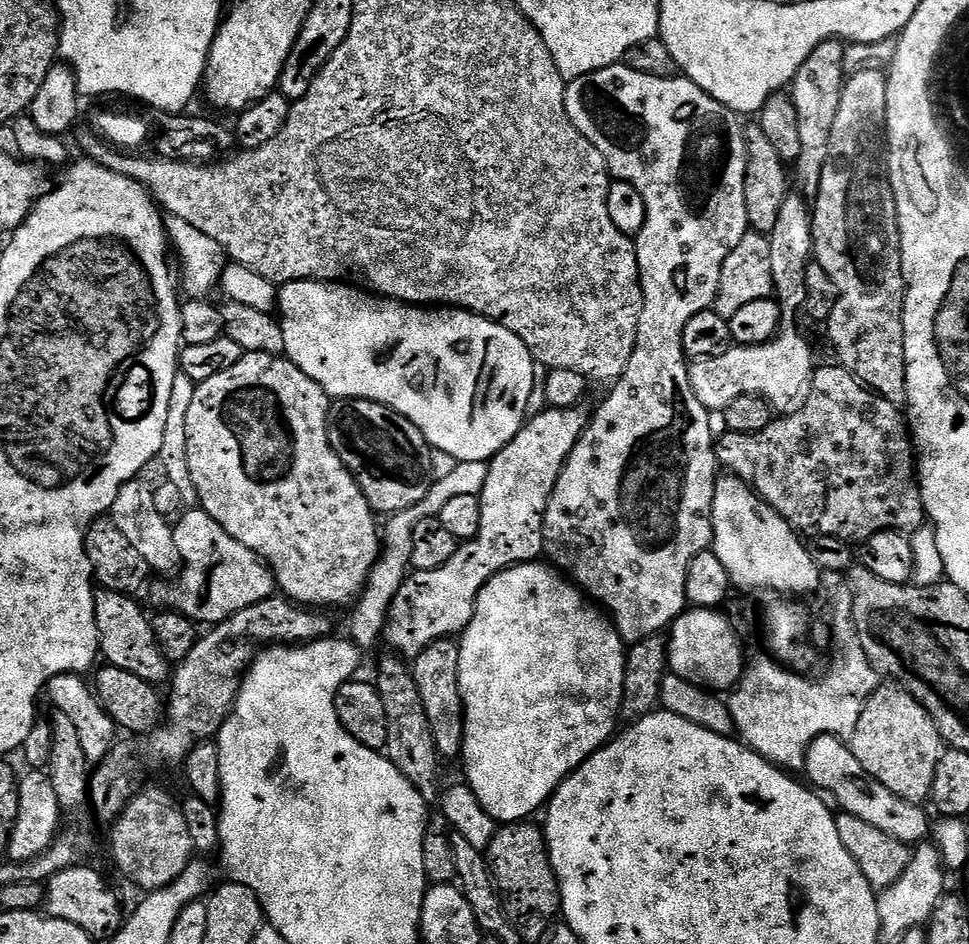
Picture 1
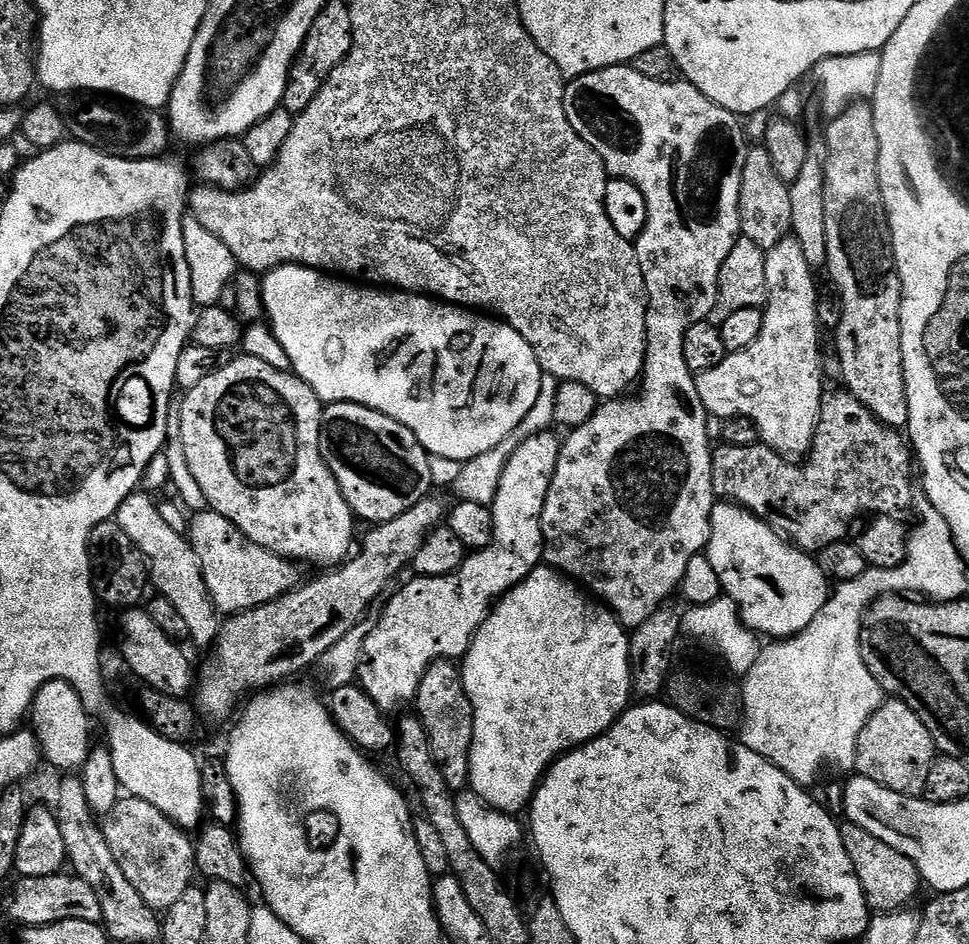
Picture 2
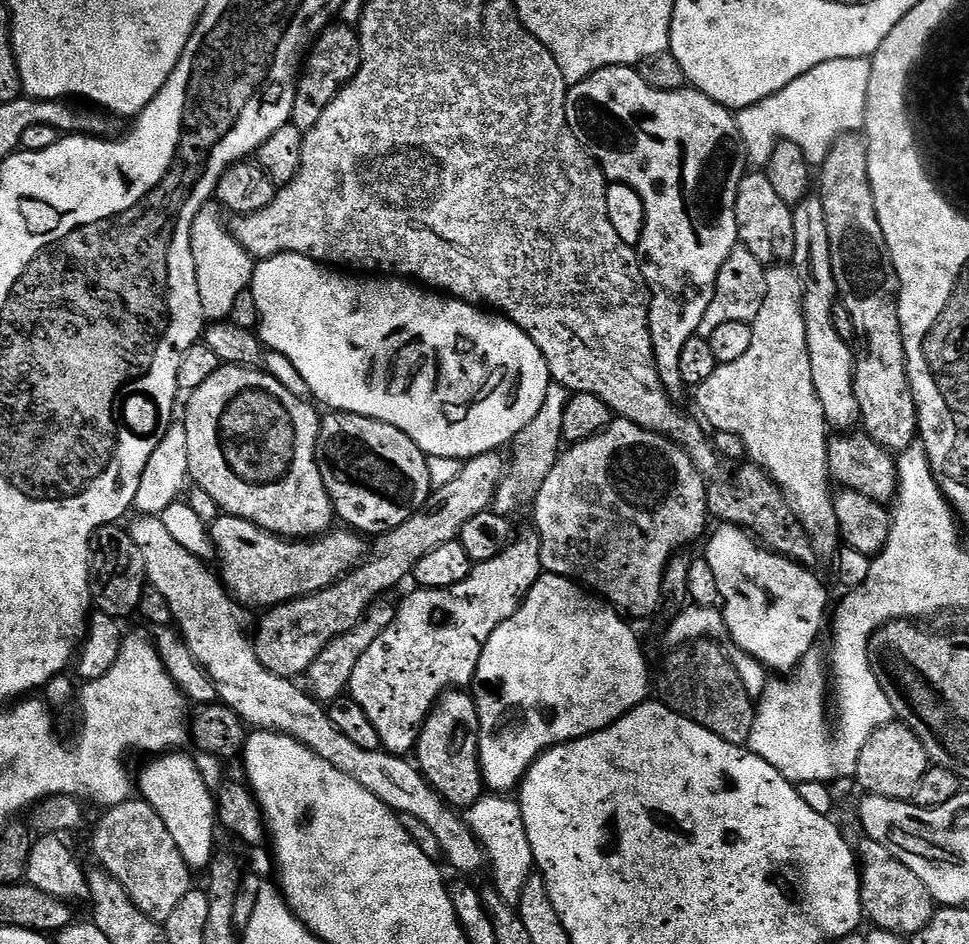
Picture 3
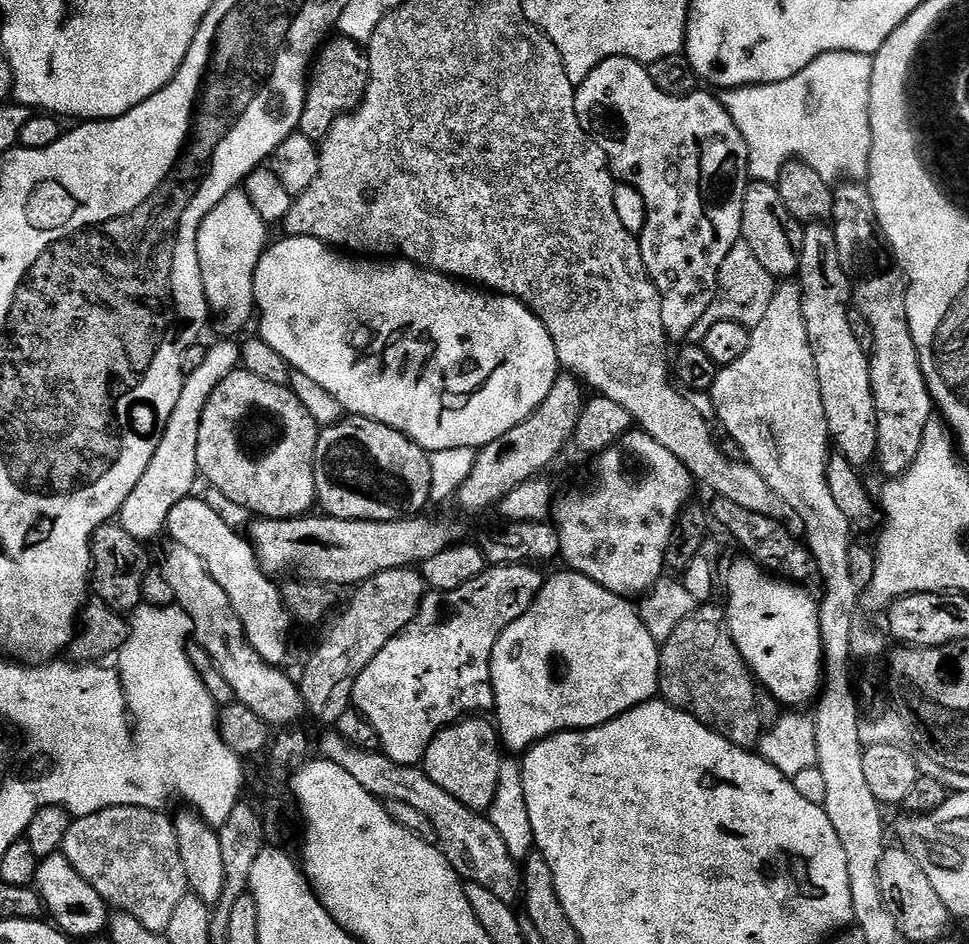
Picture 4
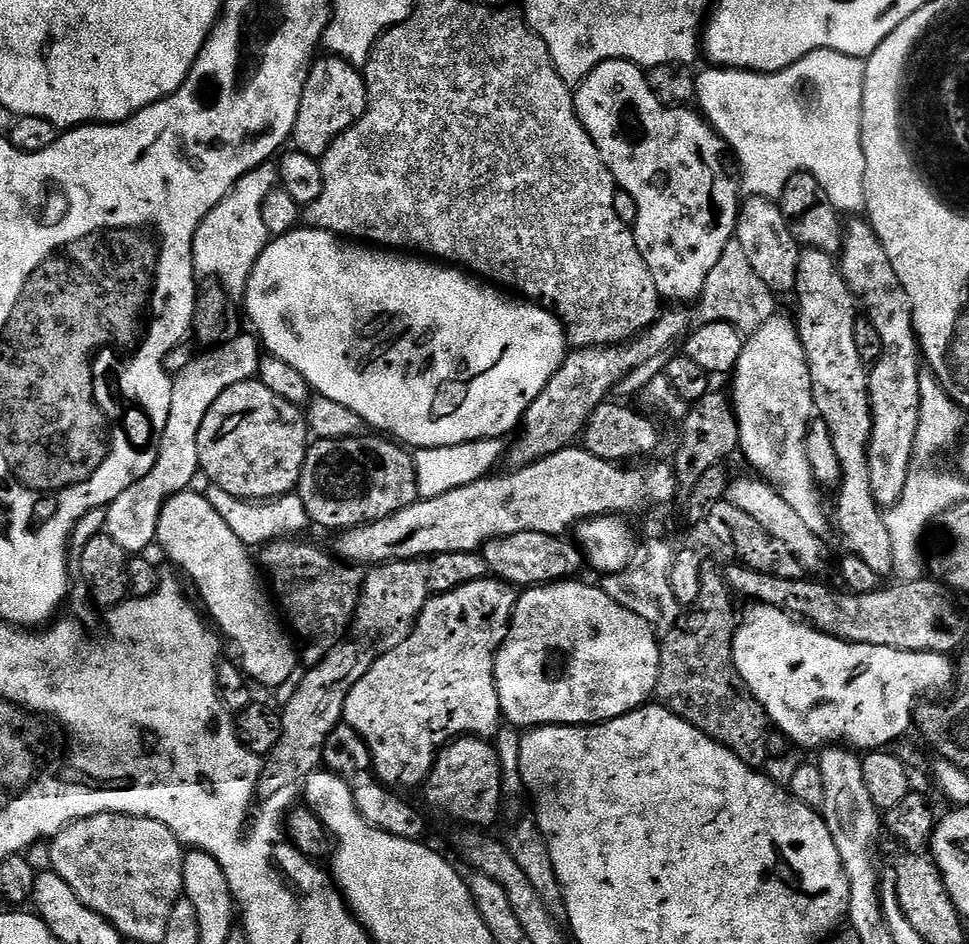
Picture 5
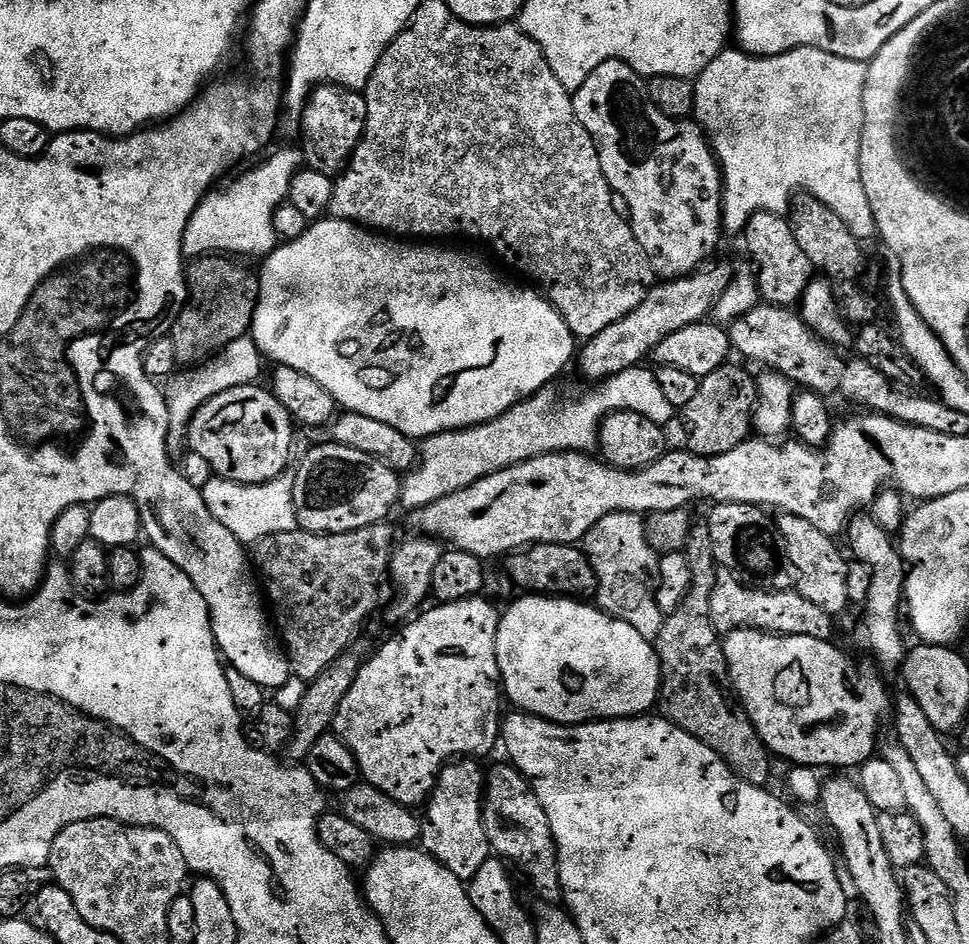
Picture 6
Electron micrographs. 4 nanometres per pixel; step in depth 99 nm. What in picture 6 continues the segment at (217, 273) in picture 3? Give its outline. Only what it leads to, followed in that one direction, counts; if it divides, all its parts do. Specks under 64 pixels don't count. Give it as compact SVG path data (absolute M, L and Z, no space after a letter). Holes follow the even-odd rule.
M301 147L282 148L256 168L242 175L232 186L210 192L191 215L183 234L183 252L193 260L205 255L231 255L238 258L258 255L262 258L278 246L273 216L278 205L288 198L293 178L305 167Z

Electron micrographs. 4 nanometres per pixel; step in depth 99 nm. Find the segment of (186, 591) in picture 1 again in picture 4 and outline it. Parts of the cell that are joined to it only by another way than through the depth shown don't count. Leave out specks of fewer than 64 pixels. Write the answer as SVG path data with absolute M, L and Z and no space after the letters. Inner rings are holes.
M305 514L290 520L256 518L246 528L247 539L256 551L260 569L267 575L276 578L295 574L299 579L325 586L358 586L363 580L386 570L423 565L426 558L434 558L434 554L457 543L463 532L458 521L431 520L428 514L386 522L339 520L323 514Z

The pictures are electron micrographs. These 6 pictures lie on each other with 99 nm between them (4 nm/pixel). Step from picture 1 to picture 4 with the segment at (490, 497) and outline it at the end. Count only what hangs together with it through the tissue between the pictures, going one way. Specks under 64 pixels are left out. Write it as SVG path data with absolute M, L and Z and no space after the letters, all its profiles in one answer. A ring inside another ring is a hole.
M530 564L488 566L485 567L482 574L478 574L478 578L466 582L466 586L458 586L458 590L450 590L449 592L429 591L425 595L423 602L420 604L418 614L404 627L403 632L399 636L394 637L390 642L386 642L386 646L382 646L382 650L378 650L374 662L370 662L370 666L366 666L366 670L362 670L362 674L358 674L358 682L354 682L352 703L355 711L361 712L370 722L370 726L374 726L374 734L378 734L378 738L380 739L379 751L399 764L419 765L424 759L430 742L444 728L449 728L457 720L463 720L473 714L488 714L495 709L496 695L492 693L491 682L492 651L500 635L518 618L522 618L522 614L526 614L528 607L535 602L536 595L542 590L546 579L545 573L542 574L540 571L541 569L539 567Z

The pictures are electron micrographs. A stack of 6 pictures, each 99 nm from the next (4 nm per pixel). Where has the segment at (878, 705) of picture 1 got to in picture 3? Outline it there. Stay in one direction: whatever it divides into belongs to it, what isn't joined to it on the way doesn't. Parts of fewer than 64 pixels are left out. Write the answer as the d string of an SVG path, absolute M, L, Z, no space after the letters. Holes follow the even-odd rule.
M893 722L874 730L862 747L858 758L855 783L860 783L865 793L874 796L885 796L895 800L911 801L918 790L918 782L922 782L922 774L930 767L926 754L926 746L914 734L914 730L903 722Z

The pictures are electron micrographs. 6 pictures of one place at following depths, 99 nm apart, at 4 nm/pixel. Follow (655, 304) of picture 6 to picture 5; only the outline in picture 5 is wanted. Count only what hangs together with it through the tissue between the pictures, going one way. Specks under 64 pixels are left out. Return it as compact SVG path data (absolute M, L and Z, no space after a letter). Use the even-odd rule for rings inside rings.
M684 306L673 308L676 308L673 312L661 311L659 318L649 328L623 344L569 351L550 382L546 382L542 394L538 394L538 398L530 402L520 422L519 432L515 437L517 440L507 445L507 467L512 470L525 468L550 454L558 454L558 450L573 447L581 439L592 411L611 397L608 395L611 394L612 387L623 376L630 375L635 368L658 359L663 352L671 353L672 343L685 335L689 329L689 309Z

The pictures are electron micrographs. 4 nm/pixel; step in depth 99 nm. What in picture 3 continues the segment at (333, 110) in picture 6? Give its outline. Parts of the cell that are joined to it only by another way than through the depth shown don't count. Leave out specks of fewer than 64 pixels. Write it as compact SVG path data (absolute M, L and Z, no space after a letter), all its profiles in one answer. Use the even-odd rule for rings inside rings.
M333 22L316 37L316 43L308 50L308 55L301 67L294 94L294 110L291 123L299 128L309 129L322 118L326 106L358 74L362 66L362 46L359 31L351 24Z

